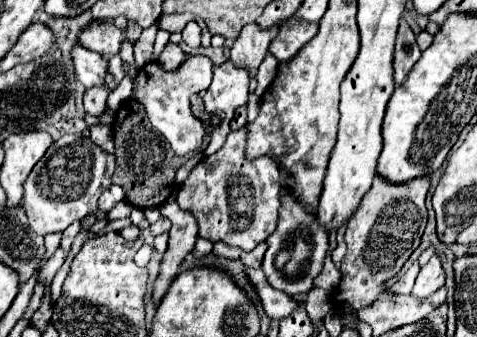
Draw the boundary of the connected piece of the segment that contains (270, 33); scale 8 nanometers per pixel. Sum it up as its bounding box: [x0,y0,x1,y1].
[231,24,279,78]

